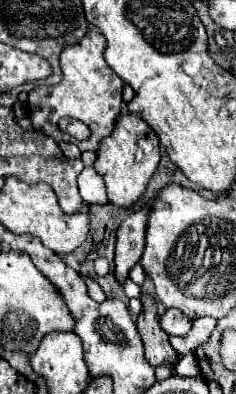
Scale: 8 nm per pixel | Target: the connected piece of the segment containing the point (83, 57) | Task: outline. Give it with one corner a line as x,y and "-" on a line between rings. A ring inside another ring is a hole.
91,29
79,43
65,47
61,51
61,57
59,57
59,65
63,73
61,83
39,85
33,91
29,91
29,99
27,99
29,115
27,117
31,119
33,129
43,131
45,135
53,137
57,143
63,143
63,141
67,143
69,139
69,143
75,143
81,151
97,151
99,141
111,133
113,123
121,113
121,103
123,103
121,91
125,85
121,77
103,59
103,49
105,49
105,37
99,31
-
61,117
83,121
85,125
89,125
91,137
87,141
77,141
71,135
61,133
57,129
57,121

